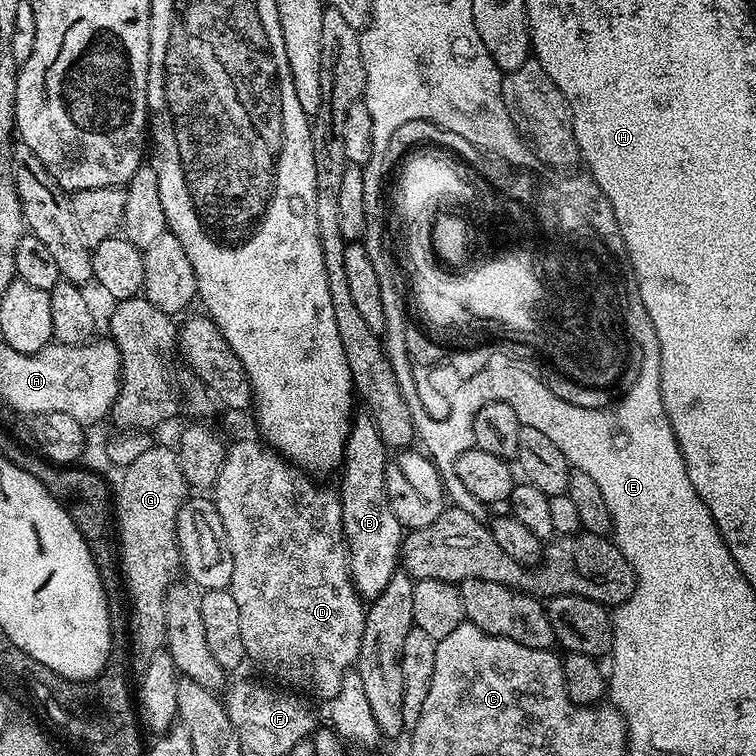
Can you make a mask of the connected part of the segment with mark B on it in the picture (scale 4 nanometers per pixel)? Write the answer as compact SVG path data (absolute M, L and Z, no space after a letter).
M357 415L352 421L352 429L348 435L348 444L344 448L342 461L342 473L338 495L340 509L342 510L342 530L344 531L344 546L348 550L348 573L352 584L356 588L356 595L365 601L371 602L386 590L390 578L397 575L400 564L400 548L404 544L406 529L400 523L400 519L394 514L392 505L388 499L388 476L390 463L389 453L384 447L382 438L378 434L378 426L372 420L371 415Z

